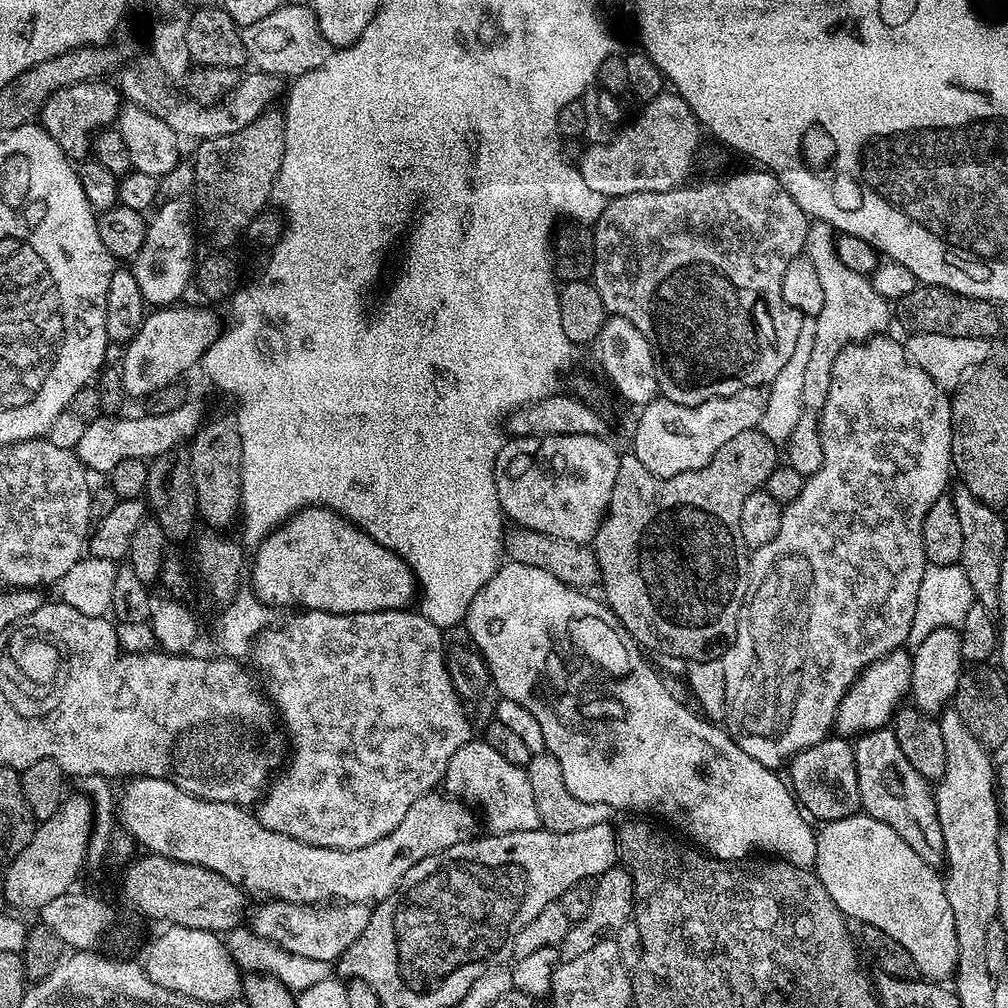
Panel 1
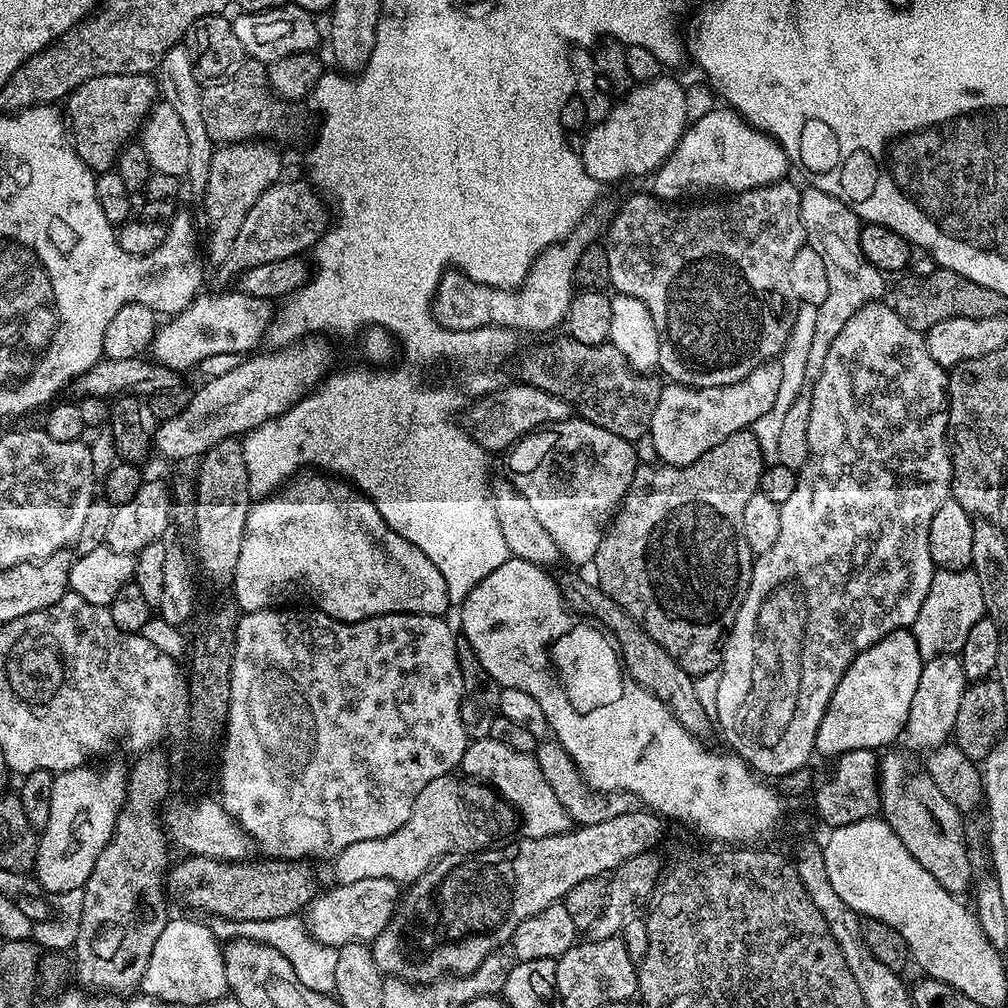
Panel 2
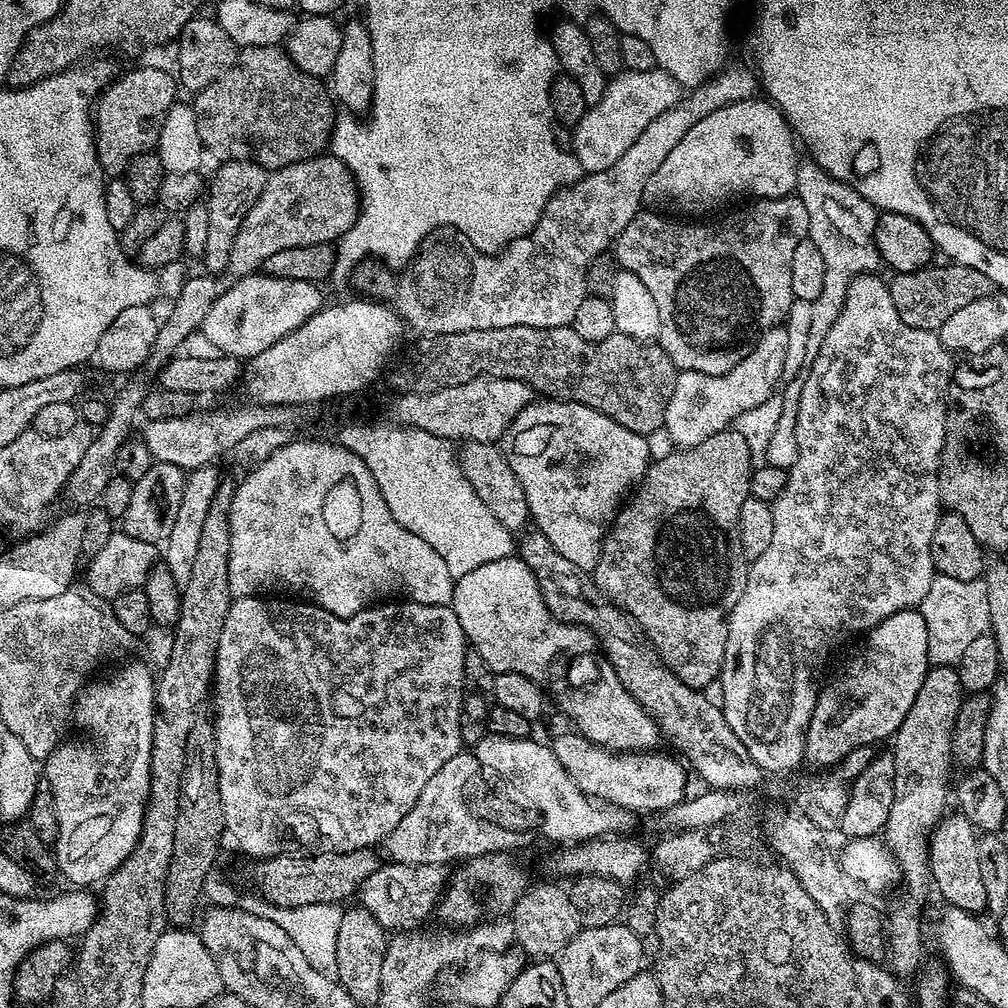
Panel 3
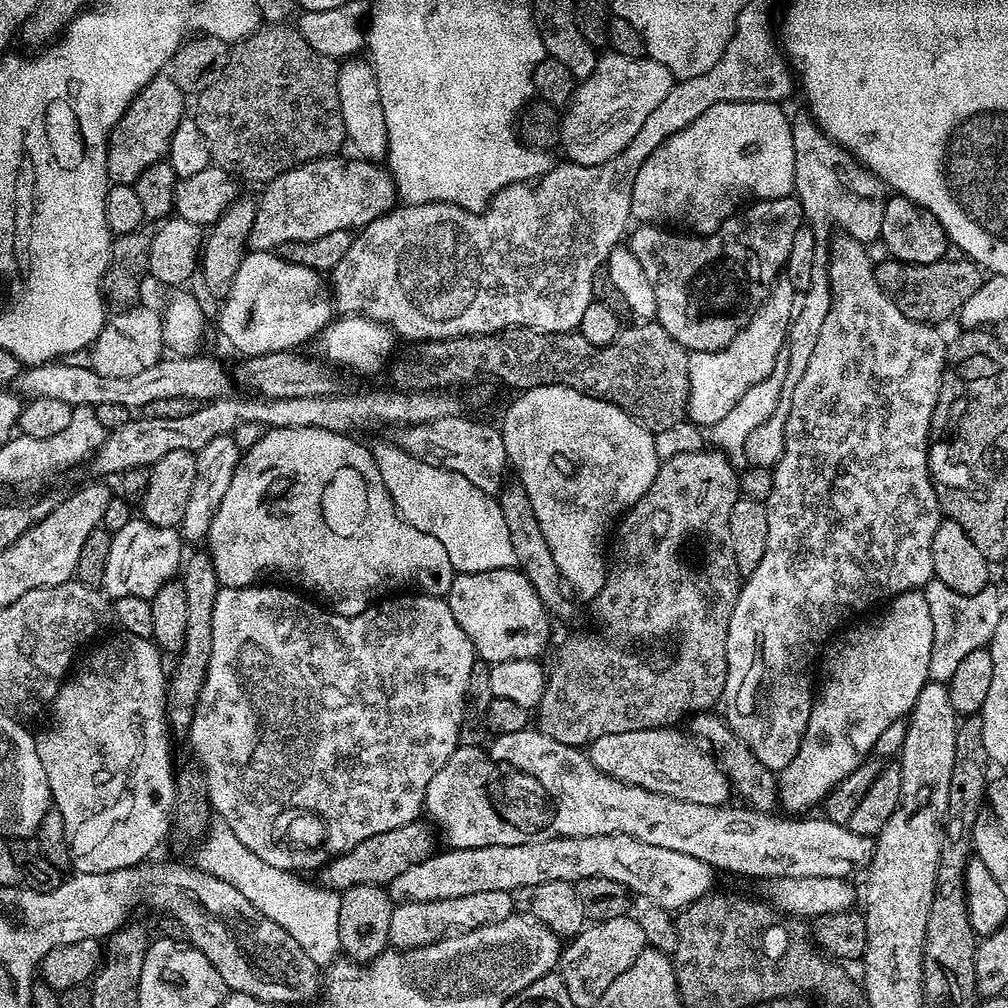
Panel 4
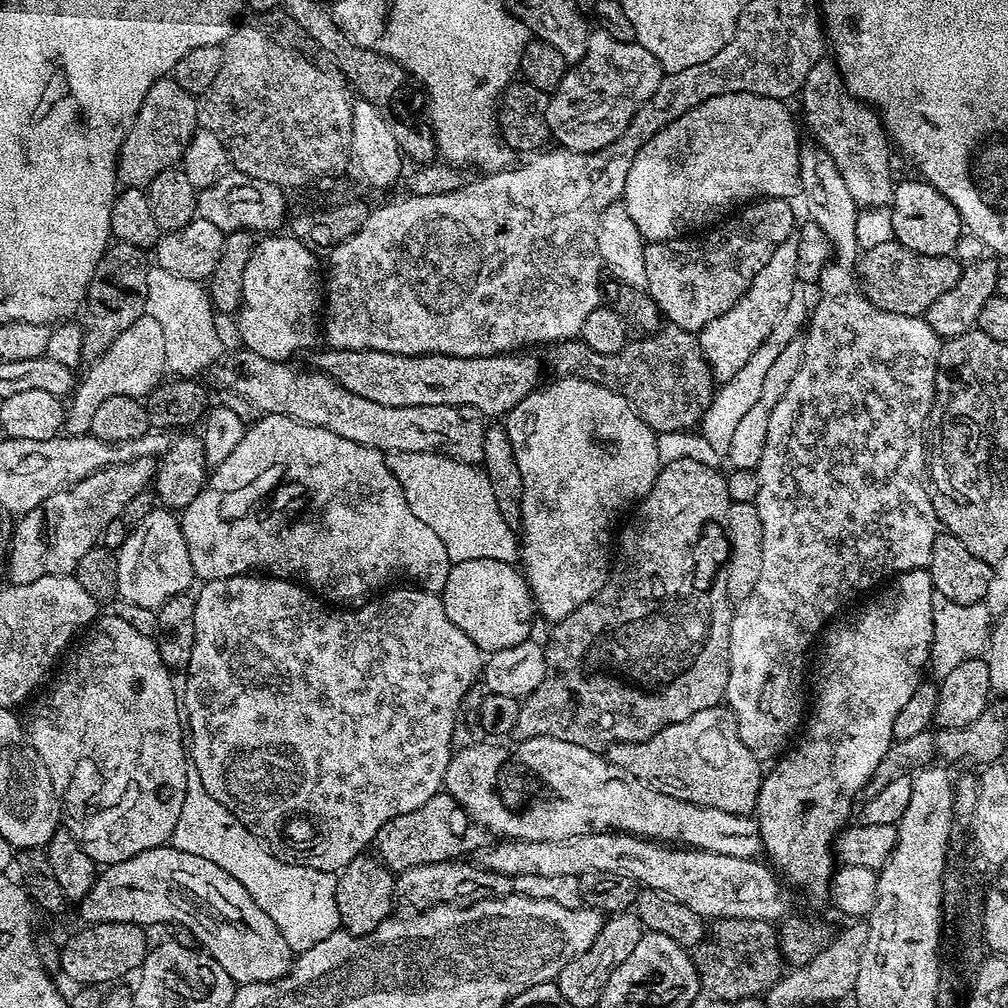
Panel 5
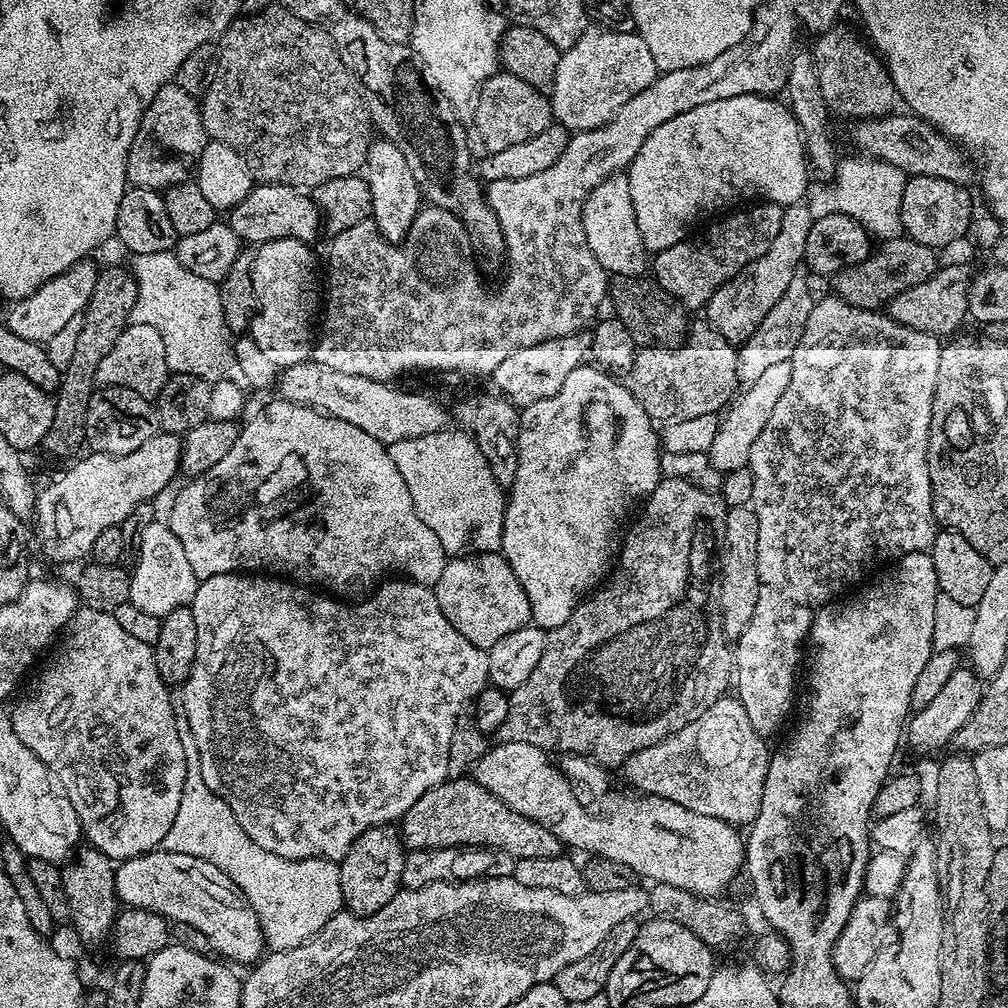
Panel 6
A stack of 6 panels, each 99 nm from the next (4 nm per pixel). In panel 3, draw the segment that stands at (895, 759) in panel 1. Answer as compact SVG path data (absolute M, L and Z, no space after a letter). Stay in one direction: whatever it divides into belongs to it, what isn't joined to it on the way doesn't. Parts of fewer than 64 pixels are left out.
M958 810L953 811L953 816L945 815L928 836L928 870L931 883L940 891L947 907L973 914L985 911L987 900L979 866L978 832Z

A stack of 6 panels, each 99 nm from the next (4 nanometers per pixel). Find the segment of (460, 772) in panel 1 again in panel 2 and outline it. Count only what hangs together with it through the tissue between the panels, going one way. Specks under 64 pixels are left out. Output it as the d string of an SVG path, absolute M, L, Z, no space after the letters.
M491 738L473 740L460 759L459 771L465 777L477 776L478 779L493 784L500 791L501 801L505 805L510 802L519 804L525 815L525 822L518 827L521 837L546 838L556 832L569 831L568 812L562 802L558 802L554 790L550 790L550 784L543 777L542 770L538 770L538 762L533 753L510 750L510 746L502 746L502 742Z

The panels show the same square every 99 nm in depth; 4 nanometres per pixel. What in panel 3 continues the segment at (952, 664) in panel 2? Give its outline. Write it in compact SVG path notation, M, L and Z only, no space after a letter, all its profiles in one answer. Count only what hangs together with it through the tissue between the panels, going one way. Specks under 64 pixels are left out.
M929 667L928 673L924 675L922 686L918 690L918 694L914 698L914 706L910 706L910 710L906 714L906 718L902 718L902 722L898 726L896 735L890 744L890 751L894 758L894 806L890 806L890 818L886 822L882 839L888 845L888 849L892 851L892 856L896 860L896 867L902 873L902 880L904 876L904 884L908 887L908 892L912 896L904 896L892 909L886 912L886 931L888 933L888 951L886 953L887 963L890 965L891 971L897 977L905 978L912 972L912 968L919 969L922 964L920 960L920 899L924 896L924 891L930 888L930 873L928 870L928 835L932 829L940 823L942 817L945 815L946 809L944 807L950 804L950 780L948 784L948 771L954 768L954 761L952 758L952 731L954 730L954 718L958 718L958 706L962 699L962 689L960 686L960 673L955 667Z

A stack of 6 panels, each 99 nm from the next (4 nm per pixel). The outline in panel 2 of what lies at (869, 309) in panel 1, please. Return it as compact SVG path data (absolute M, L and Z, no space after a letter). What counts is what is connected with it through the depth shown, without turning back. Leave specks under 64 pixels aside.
M808 186L800 193L800 209L802 210L802 226L807 247L818 250L826 266L826 278L830 281L830 291L826 294L826 302L815 309L816 321L812 324L812 337L806 345L806 374L802 378L802 386L798 386L798 394L794 394L794 402L790 402L790 410L782 421L778 434L778 462L782 466L790 466L799 470L808 457L806 442L806 422L810 420L810 398L812 387L822 370L822 362L826 362L826 350L830 350L830 342L838 338L838 330L854 318L856 311L863 304L870 304L881 299L884 292L885 273L880 272L860 252L860 229L862 221L840 201L839 196L831 196L822 190Z

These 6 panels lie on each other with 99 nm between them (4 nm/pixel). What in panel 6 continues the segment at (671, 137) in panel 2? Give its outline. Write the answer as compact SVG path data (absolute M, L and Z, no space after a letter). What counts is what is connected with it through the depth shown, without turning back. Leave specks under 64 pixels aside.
M599 26L585 27L584 32L570 46L560 53L558 74L550 89L552 114L555 123L575 134L600 128L612 120L612 115L634 94L646 90L654 82L658 69L654 57L646 47L639 32L615 32Z

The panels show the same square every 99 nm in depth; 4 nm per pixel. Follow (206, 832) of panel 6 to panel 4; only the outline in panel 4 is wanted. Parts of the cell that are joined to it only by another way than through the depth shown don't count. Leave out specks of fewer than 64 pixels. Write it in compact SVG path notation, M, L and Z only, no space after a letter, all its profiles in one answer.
M216 822L209 827L207 835L200 840L195 849L195 863L203 872L209 872L222 882L230 882L234 890L242 893L255 908L270 922L278 922L302 950L318 966L327 966L337 959L340 952L338 938L338 906L340 893L321 886L319 883L304 880L303 875L287 872L278 866L270 866L270 862L262 862L254 850L246 850L242 842L238 842L234 830L230 830L222 822Z

